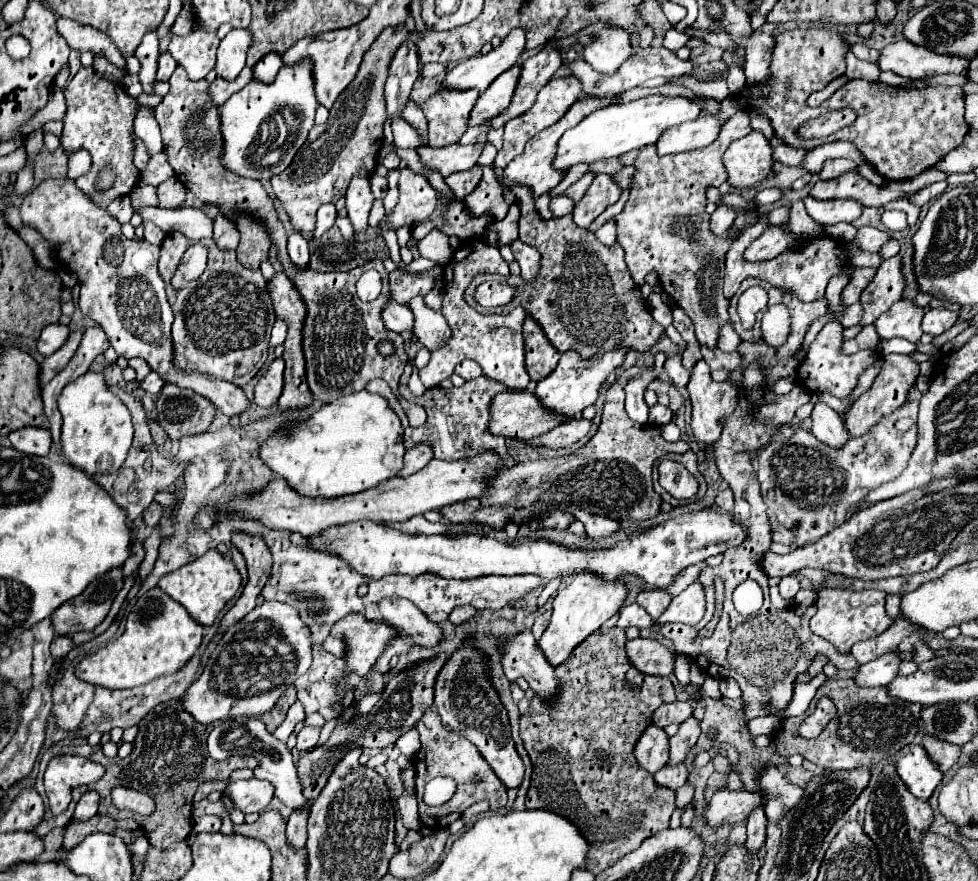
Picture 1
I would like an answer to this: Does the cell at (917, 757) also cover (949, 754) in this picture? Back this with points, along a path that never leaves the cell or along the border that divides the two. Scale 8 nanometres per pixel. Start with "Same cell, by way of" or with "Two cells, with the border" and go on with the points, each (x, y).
Two cells, with the border (921, 745), (926, 749), (926, 752), (928, 752), (931, 761), (936, 762), (937, 767), (940, 767), (940, 770), (942, 770), (943, 773), (945, 773)

